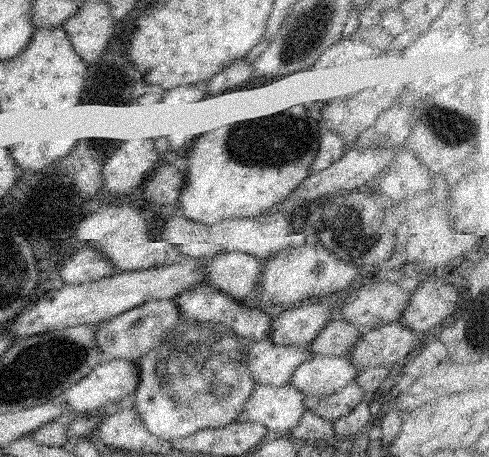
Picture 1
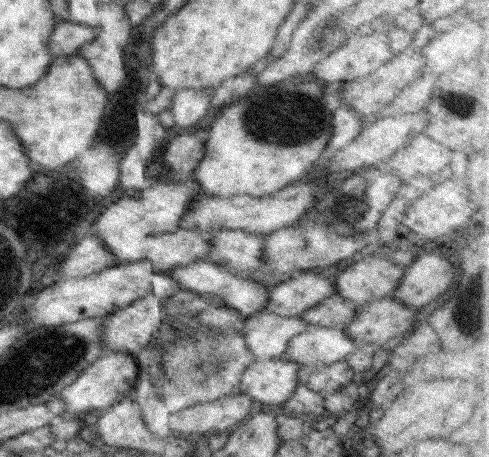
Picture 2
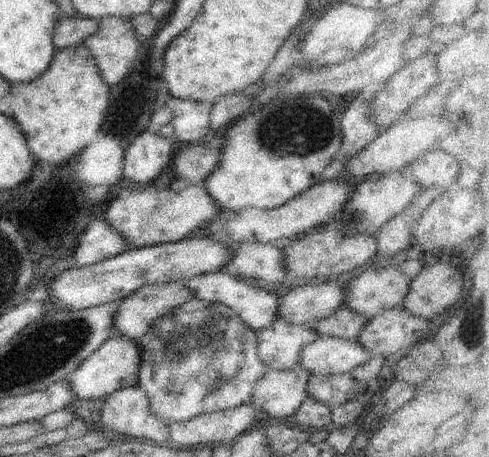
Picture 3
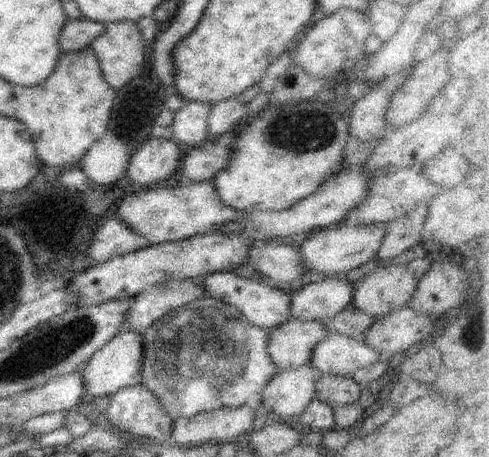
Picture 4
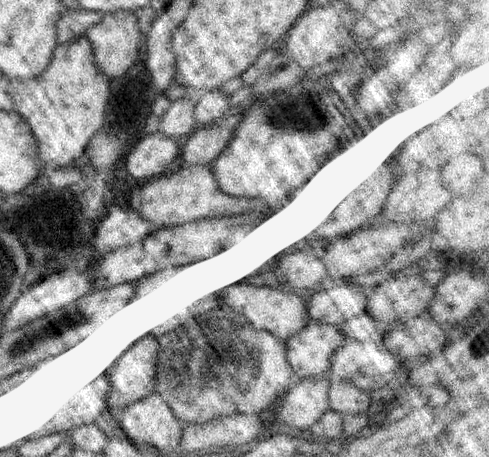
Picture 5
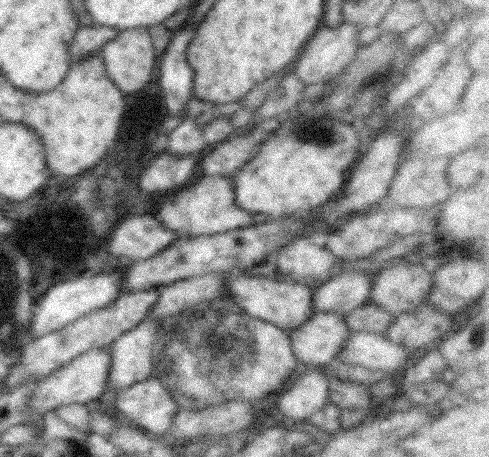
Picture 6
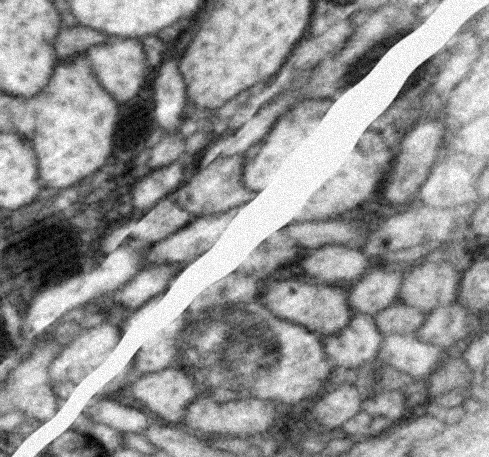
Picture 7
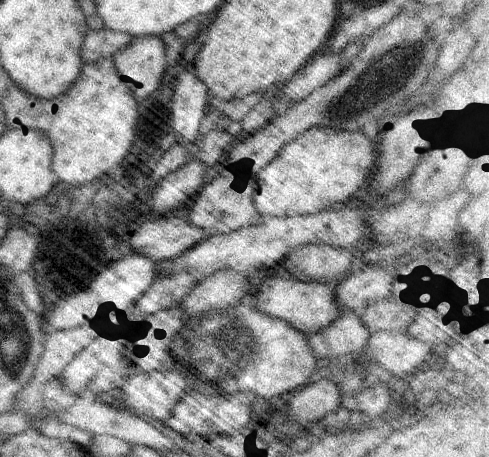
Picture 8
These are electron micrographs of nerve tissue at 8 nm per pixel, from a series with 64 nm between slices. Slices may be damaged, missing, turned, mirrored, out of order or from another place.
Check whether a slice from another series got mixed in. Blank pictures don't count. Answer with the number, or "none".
none

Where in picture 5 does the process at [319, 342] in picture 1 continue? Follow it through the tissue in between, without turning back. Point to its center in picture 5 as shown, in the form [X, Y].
[363, 329]

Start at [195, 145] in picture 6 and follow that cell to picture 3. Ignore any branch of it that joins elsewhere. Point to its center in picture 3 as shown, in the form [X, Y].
[191, 122]

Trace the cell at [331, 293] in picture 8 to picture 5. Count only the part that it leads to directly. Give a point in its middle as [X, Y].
[284, 314]

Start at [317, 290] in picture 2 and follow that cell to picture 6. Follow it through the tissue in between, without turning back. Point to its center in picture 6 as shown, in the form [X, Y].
[349, 291]

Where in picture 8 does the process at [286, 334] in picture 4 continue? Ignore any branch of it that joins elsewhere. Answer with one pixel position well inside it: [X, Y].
[349, 335]

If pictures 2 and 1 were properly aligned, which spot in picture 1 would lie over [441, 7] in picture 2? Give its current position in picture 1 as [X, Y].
[432, 9]

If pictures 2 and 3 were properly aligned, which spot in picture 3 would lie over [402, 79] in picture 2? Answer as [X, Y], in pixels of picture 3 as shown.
[404, 90]

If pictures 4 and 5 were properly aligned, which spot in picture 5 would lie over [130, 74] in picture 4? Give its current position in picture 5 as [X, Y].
[121, 61]

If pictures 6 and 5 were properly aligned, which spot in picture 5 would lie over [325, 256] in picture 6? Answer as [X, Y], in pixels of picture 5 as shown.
[332, 265]

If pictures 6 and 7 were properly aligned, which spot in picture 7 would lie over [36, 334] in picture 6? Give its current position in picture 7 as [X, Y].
[19, 337]

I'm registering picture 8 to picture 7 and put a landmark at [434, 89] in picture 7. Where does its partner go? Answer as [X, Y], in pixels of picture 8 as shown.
[413, 88]

